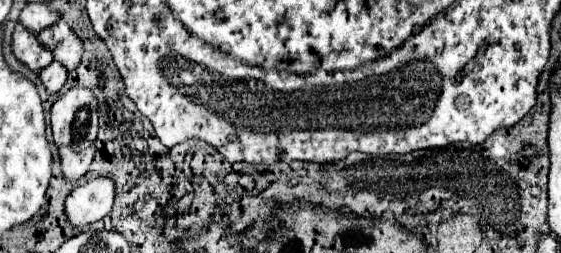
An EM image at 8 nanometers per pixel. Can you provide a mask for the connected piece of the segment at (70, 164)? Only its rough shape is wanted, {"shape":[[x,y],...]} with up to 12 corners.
{"shape":[[59,149],[61,177],[75,183],[87,171],[95,155]]}

